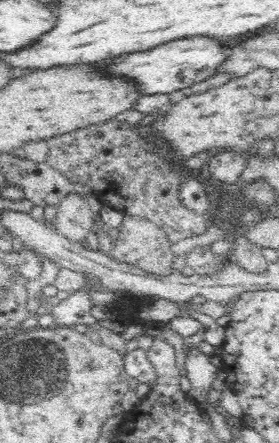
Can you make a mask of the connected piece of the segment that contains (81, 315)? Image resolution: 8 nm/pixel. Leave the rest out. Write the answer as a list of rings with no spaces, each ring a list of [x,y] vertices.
[[[76,289],[72,298],[66,298],[58,306],[54,307],[52,315],[55,322],[62,322],[62,320],[70,318],[72,324],[59,324],[59,327],[84,329],[86,326],[96,322],[96,319],[90,313],[93,306],[95,304],[89,293],[84,289]]]

